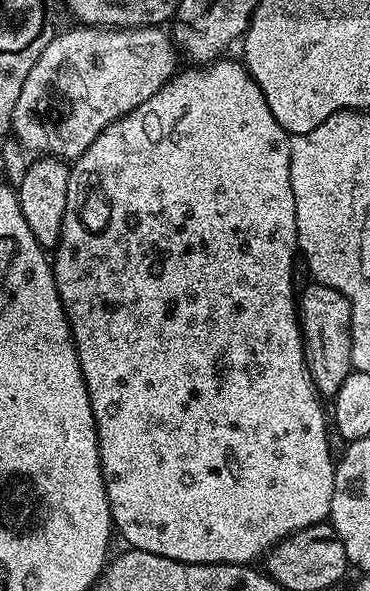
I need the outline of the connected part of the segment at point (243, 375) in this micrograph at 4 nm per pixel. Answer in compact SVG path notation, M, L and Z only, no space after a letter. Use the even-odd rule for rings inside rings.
M223 56L215 61L195 65L194 70L179 69L169 82L165 82L140 108L132 108L120 120L108 124L96 140L78 158L73 159L68 176L68 200L64 204L64 224L60 232L60 240L52 254L54 279L60 292L60 300L64 304L66 318L70 321L70 331L74 337L74 347L82 365L84 384L88 388L88 396L92 404L92 416L96 420L98 433L98 451L100 452L100 468L104 476L104 488L108 492L108 504L112 512L115 531L126 541L127 547L152 552L156 556L168 556L168 560L180 560L188 564L247 564L257 563L277 542L283 542L287 536L309 526L325 523L330 517L332 504L332 488L334 487L335 455L330 455L330 442L326 439L328 430L328 414L322 411L320 395L314 388L314 382L306 367L306 357L302 351L302 331L298 321L296 291L292 284L292 260L299 253L298 229L296 228L296 200L292 196L292 176L290 175L290 139L291 135L272 116L272 108L268 108L268 100L260 92L260 86L252 80L241 61L233 62L230 56Z

